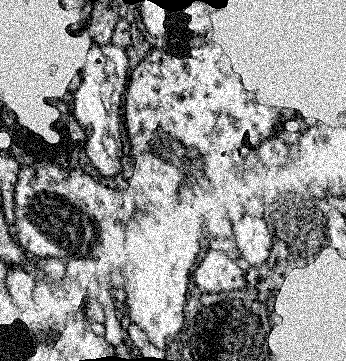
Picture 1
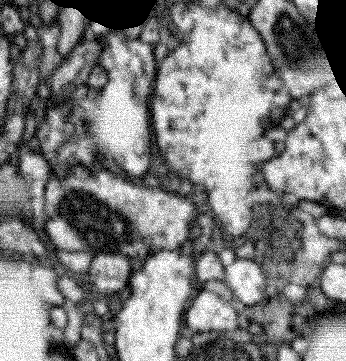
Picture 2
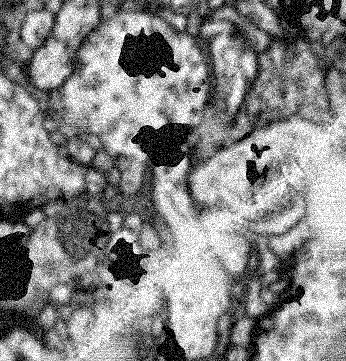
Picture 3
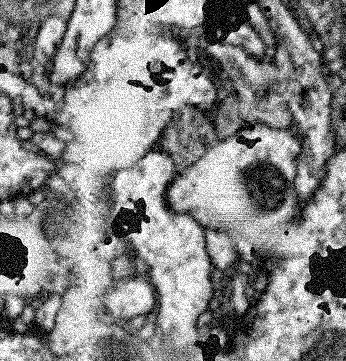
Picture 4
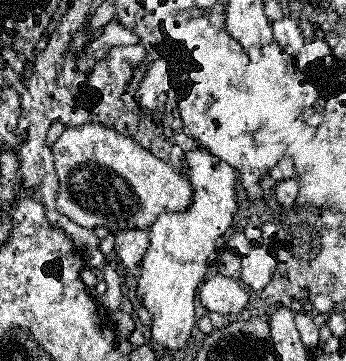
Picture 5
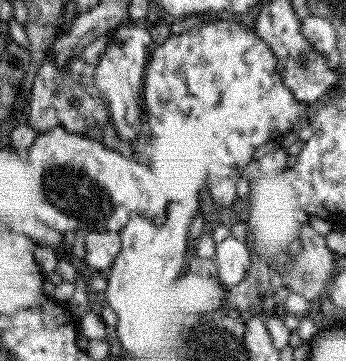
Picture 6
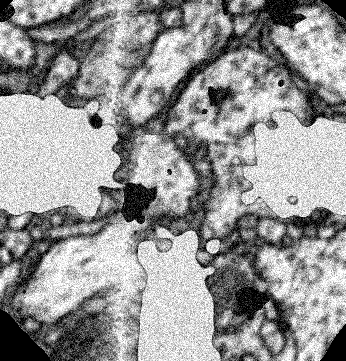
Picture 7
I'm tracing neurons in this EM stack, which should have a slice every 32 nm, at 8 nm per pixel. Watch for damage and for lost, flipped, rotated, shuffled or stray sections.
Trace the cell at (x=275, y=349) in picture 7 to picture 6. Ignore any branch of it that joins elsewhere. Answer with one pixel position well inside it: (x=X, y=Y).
(x=345, y=243)

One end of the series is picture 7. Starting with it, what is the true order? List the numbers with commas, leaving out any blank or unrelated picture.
7, 2, 1, 6, 3, 5, 4

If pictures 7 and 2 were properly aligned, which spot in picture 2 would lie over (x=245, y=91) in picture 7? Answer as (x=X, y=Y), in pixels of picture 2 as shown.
(x=199, y=82)

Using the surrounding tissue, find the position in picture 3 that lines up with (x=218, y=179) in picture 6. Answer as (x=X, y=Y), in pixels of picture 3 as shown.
(x=136, y=170)

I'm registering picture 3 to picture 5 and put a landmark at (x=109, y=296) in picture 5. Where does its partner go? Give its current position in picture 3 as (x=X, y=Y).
(x=255, y=302)

